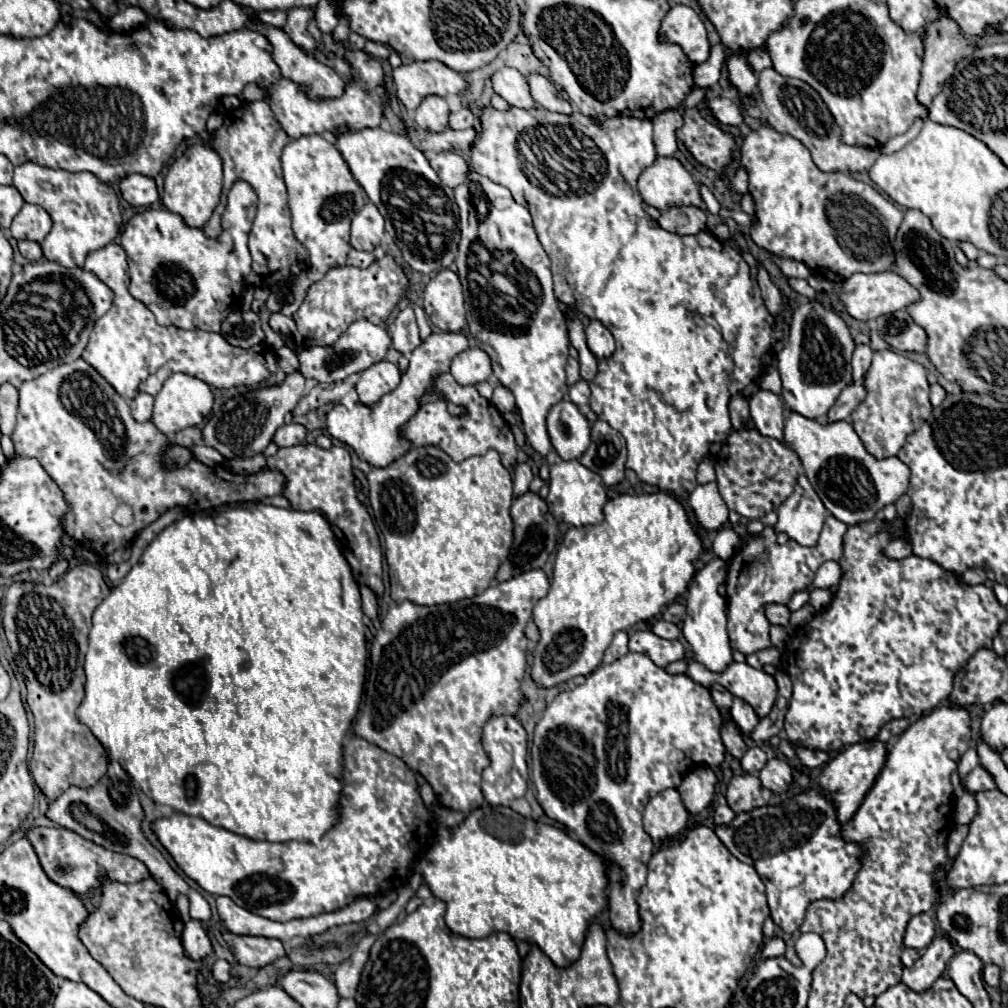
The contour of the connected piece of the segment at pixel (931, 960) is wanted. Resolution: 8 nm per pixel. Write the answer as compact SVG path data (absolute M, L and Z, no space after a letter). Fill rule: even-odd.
M936 937L928 945L924 955L912 967L904 969L902 983L912 991L928 991L928 987L932 987L932 983L936 983L936 979L944 975L946 959L950 959L952 955L952 943L944 937Z

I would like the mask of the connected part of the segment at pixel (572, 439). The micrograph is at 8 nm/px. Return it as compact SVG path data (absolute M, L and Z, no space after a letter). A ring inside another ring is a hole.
M560 401L550 409L548 435L564 461L580 459L590 447L590 423L572 401Z

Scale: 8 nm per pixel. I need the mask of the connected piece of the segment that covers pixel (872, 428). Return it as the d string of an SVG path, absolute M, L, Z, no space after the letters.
M890 349L876 351L868 375L864 375L864 387L868 395L864 403L852 411L850 423L872 457L894 457L906 443L906 437L914 433L916 427L920 427L920 423L924 423L924 419L932 413L932 405L928 401L930 387L926 381L926 369Z

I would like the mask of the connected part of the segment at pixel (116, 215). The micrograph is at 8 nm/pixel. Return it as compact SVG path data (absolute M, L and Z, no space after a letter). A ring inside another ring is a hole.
M28 161L14 169L14 187L20 191L26 203L42 205L50 213L54 227L66 227L52 229L48 237L42 241L44 257L50 261L56 261L64 267L82 267L90 251L102 249L104 245L112 243L114 237L120 233L122 215L118 197L110 185L100 183L92 173L74 175L60 169L40 167L38 163ZM42 181L50 183L50 189L40 187Z

